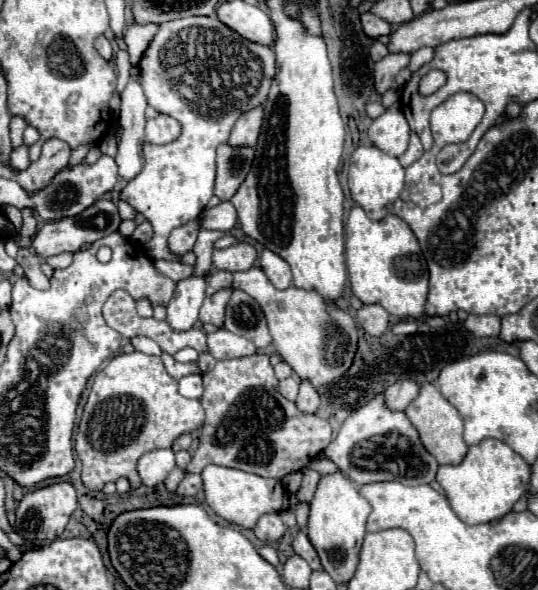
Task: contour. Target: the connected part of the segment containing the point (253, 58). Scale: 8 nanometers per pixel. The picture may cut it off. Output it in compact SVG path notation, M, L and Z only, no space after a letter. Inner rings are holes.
M186 17L160 25L158 35L144 53L140 69L148 103L164 115L174 115L182 125L182 131L180 137L168 145L144 149L144 167L126 183L120 191L120 199L130 203L154 227L154 237L146 243L146 253L152 259L180 261L180 255L168 249L166 239L172 229L196 219L212 199L216 147L228 141L230 131L242 113L266 101L276 69L274 51L272 47L240 37L220 23L218 17ZM196 55L200 55L202 67L196 63ZM198 71L200 83L194 79L194 73L198 75ZM180 85L182 93L186 93L192 103L180 95Z

